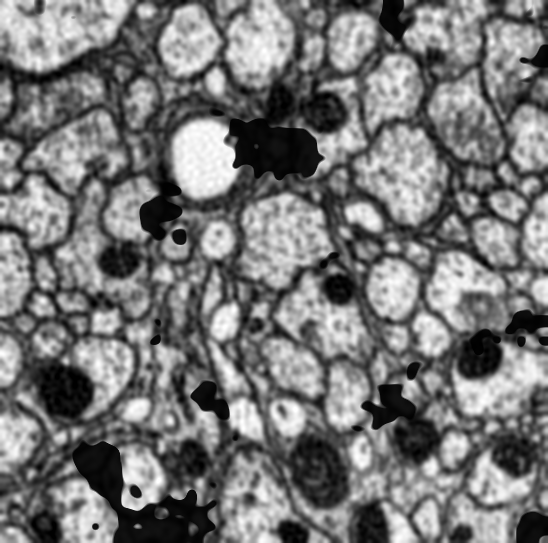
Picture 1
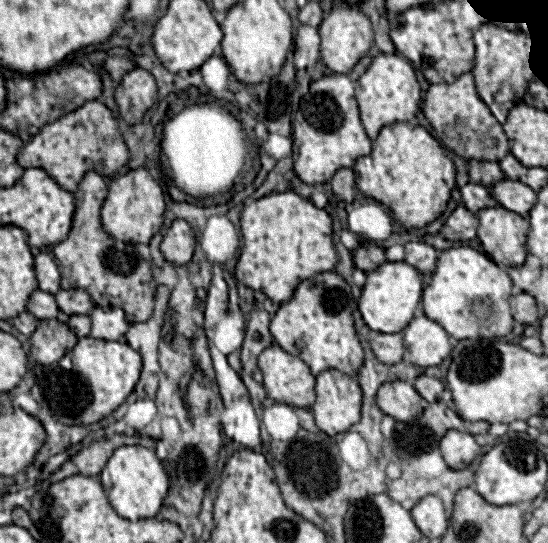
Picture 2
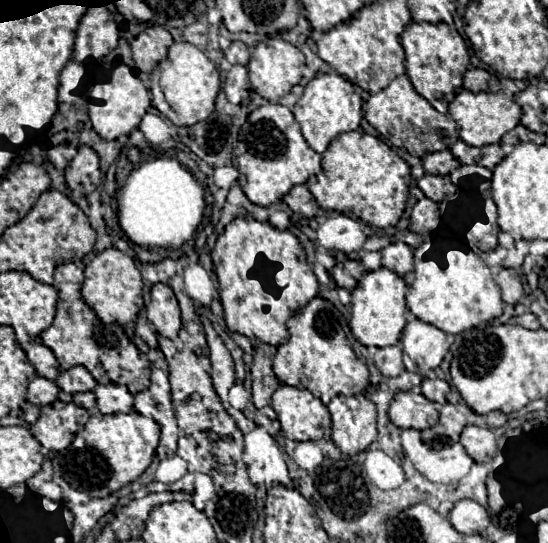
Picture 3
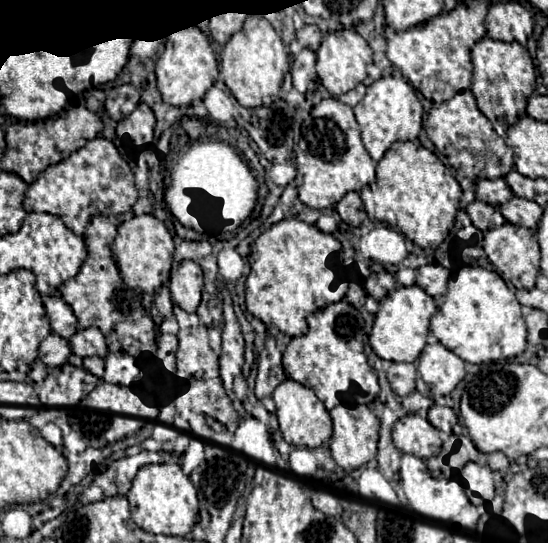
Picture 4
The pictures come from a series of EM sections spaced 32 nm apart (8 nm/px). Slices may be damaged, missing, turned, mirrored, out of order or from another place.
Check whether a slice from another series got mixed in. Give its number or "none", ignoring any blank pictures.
none

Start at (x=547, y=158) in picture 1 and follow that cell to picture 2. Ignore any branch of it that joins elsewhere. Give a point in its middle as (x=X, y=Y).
(x=537, y=138)

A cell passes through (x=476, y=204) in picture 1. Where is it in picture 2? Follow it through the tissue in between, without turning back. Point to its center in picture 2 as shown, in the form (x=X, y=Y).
(x=475, y=197)

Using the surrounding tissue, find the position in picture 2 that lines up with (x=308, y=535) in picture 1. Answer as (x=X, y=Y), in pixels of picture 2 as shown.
(x=299, y=530)

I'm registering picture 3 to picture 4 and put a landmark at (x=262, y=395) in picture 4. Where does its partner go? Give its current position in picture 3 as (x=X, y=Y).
(x=260, y=403)

